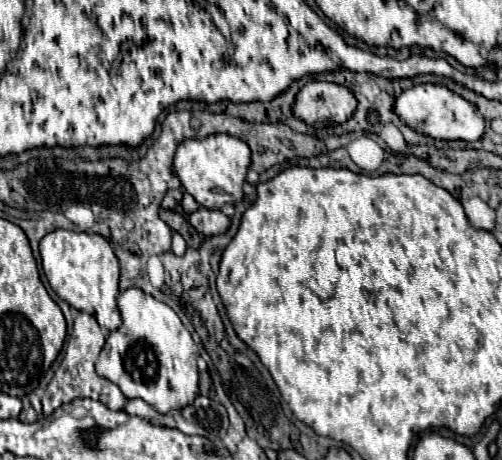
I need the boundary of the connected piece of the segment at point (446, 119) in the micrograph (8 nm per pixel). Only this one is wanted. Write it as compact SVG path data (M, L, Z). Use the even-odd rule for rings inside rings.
M419 84L413 86L411 90L405 90L397 100L395 100L395 112L399 118L415 128L421 134L429 134L431 138L439 140L467 140L475 142L477 138L483 138L485 134L485 118L477 114L477 108L473 102L461 98L453 90L445 86L435 86L435 84Z

